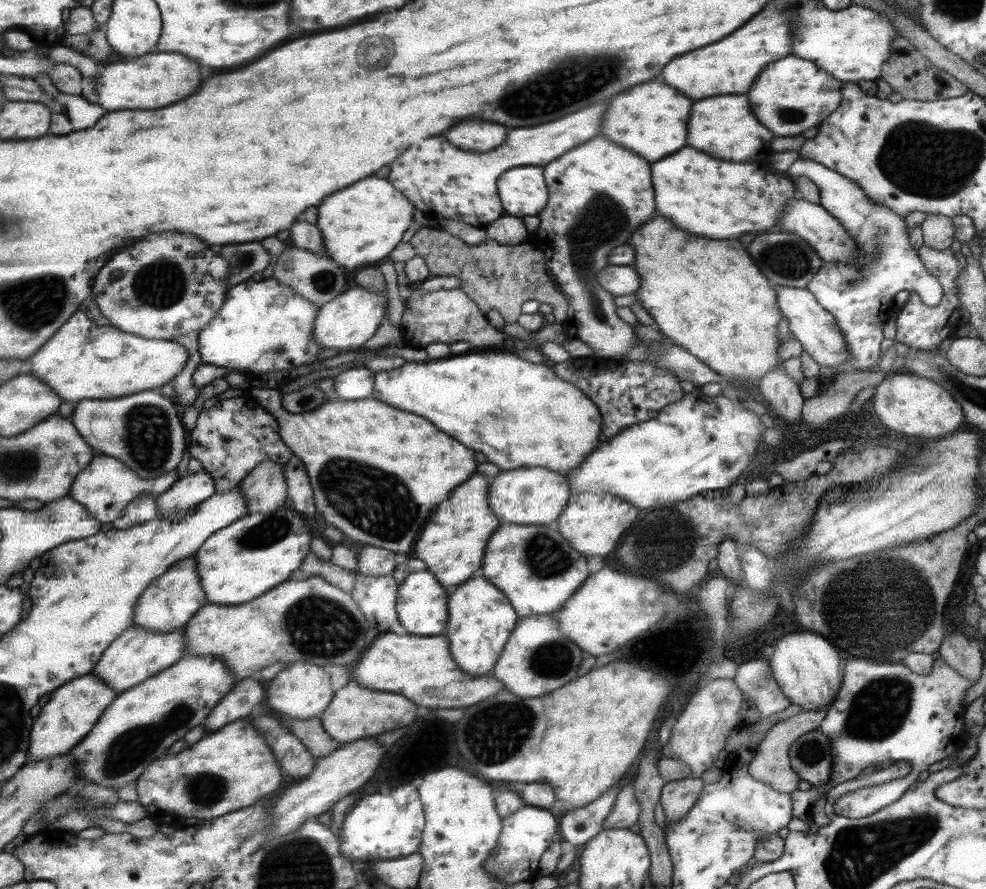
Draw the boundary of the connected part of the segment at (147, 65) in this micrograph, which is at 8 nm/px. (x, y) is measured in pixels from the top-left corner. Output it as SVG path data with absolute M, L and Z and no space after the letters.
M160 52L160 54L148 54L142 58L126 60L126 62L110 63L105 67L104 74L94 82L98 86L100 104L114 112L114 110L140 110L140 108L164 108L168 104L174 104L192 92L202 82L200 66L186 56L174 54L174 52Z

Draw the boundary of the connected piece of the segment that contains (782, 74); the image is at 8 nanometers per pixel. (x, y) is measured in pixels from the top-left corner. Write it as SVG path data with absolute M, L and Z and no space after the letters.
M786 56L776 64L768 64L760 74L760 80L748 92L756 116L776 132L776 136L796 136L808 128L816 128L834 111L839 110L843 102L843 81L836 80L826 70L816 68L814 62L802 60L798 56Z

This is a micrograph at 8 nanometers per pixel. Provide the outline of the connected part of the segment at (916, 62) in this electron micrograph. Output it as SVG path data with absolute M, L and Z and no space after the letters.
M896 37L892 39L891 55L888 62L884 63L881 78L898 92L903 99L918 99L923 101L942 100L956 97L968 92L968 87L952 74L935 67L923 55L916 51L916 46L907 38Z

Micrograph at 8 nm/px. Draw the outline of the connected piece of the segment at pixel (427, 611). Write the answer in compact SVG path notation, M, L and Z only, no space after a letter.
M428 570L410 573L398 587L396 612L408 634L436 636L444 632L448 622L448 596L444 592L444 586L440 586L436 576Z

